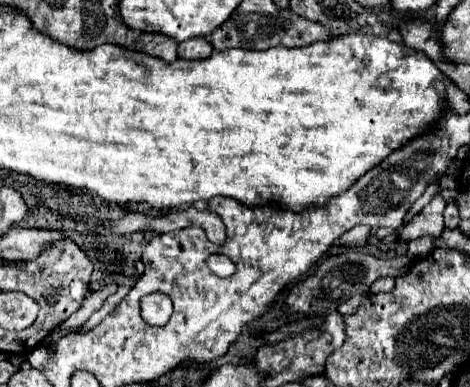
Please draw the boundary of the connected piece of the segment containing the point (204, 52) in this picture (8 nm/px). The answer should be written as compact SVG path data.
M190 38L180 42L178 46L178 56L186 60L202 60L202 58L208 58L212 52L214 48L206 38Z

